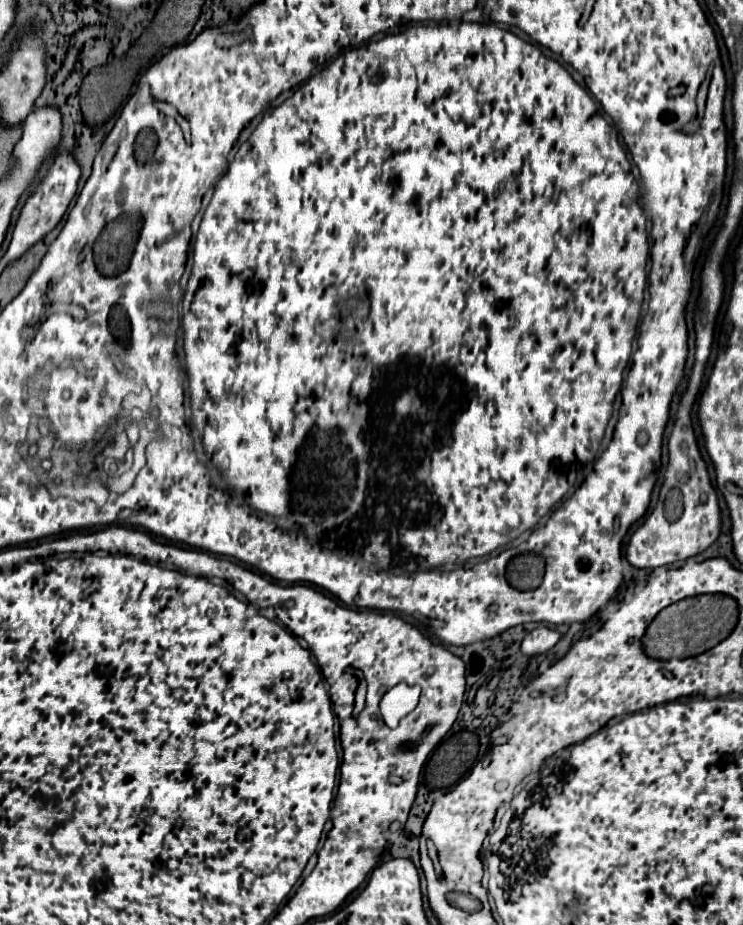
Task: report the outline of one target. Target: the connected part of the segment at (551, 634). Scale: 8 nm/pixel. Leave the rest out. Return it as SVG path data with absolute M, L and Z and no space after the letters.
M537 627L533 631L529 631L521 643L521 651L525 655L539 655L539 653L545 653L549 651L557 641L559 641L559 633L549 629L549 627Z

